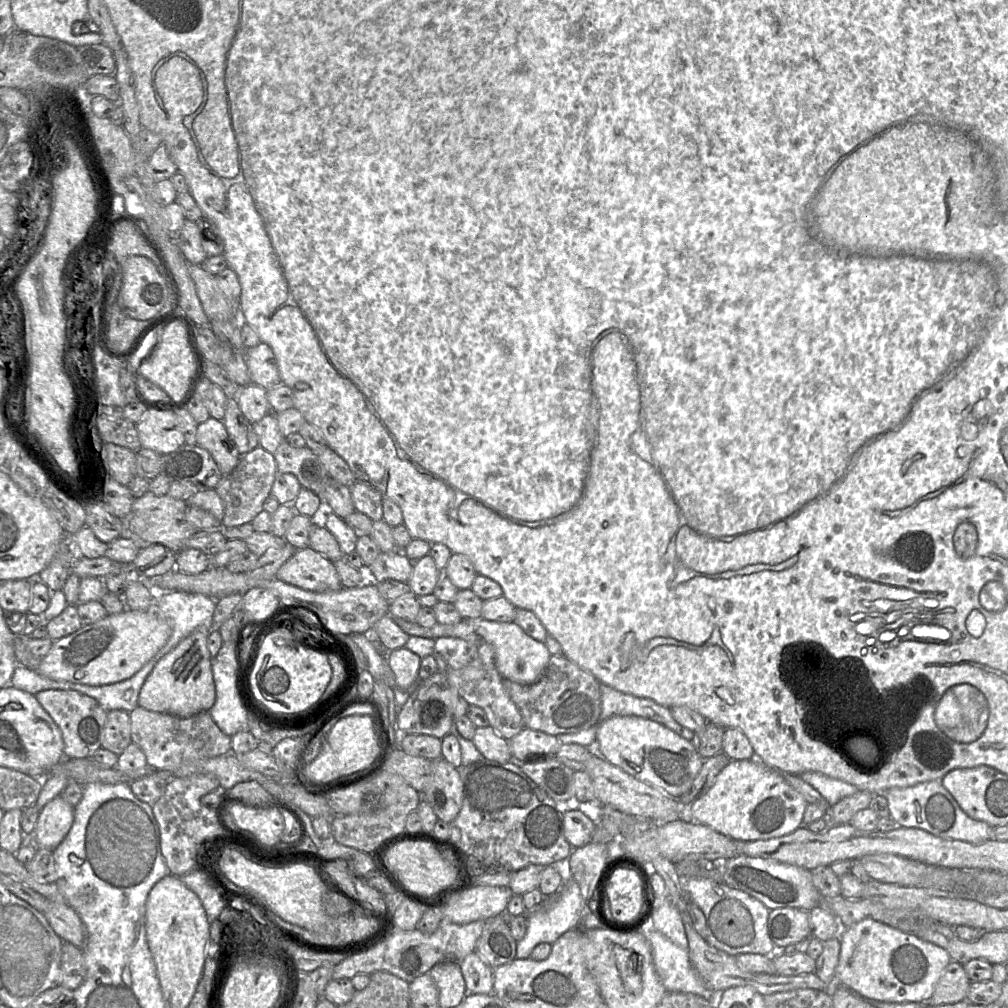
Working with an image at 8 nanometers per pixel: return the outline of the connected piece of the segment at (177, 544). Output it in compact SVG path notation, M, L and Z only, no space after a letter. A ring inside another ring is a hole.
M147 492L136 498L130 511L121 518L120 537L129 539L139 548L144 549L153 544L162 544L177 553L182 549L184 540L196 532L186 519L187 502L169 495L156 496Z

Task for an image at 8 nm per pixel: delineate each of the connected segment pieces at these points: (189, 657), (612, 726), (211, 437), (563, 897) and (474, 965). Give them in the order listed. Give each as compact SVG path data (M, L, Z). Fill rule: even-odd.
M211 623L206 628L197 629L183 638L156 663L139 692L139 707L178 717L190 717L209 711L215 703L213 658L207 648L207 637L210 631Z
M612 716L599 725L595 751L639 781L679 798L687 792L704 760L688 741L668 727L639 716Z
M210 417L198 424L196 441L214 458L223 476L230 474L237 466L241 455L221 420Z
M567 880L553 896L544 896L544 901L535 909L528 911L527 929L524 937L517 942L516 959L527 959L534 947L540 943L552 944L566 931L581 927L583 919L583 900L578 883Z
M475 951L468 954L460 963L461 972L469 994L494 994L493 969Z

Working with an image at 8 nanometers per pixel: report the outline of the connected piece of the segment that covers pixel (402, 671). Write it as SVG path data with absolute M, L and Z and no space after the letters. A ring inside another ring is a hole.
M406 647L387 653L387 663L401 689L410 689L417 683L420 662L421 658Z

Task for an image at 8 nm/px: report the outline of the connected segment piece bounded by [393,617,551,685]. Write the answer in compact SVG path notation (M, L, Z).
M393 617L393 620L409 636L430 639L455 637L477 643L478 645L483 642L491 644L495 649L495 667L502 678L522 685L532 684L539 680L551 657L545 643L527 635L515 622L496 622L479 617L465 618L453 625L436 623L434 626L427 628L416 622L409 622L398 617Z

